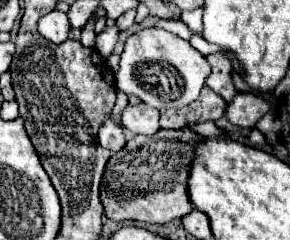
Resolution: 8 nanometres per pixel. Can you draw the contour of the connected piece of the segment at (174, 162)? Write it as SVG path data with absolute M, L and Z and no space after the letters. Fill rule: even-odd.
M161 128L153 136L135 136L127 140L125 148L109 158L101 178L101 204L109 220L139 220L149 224L167 224L171 220L187 216L193 210L187 196L187 178L193 160L189 134L191 132L187 128Z

